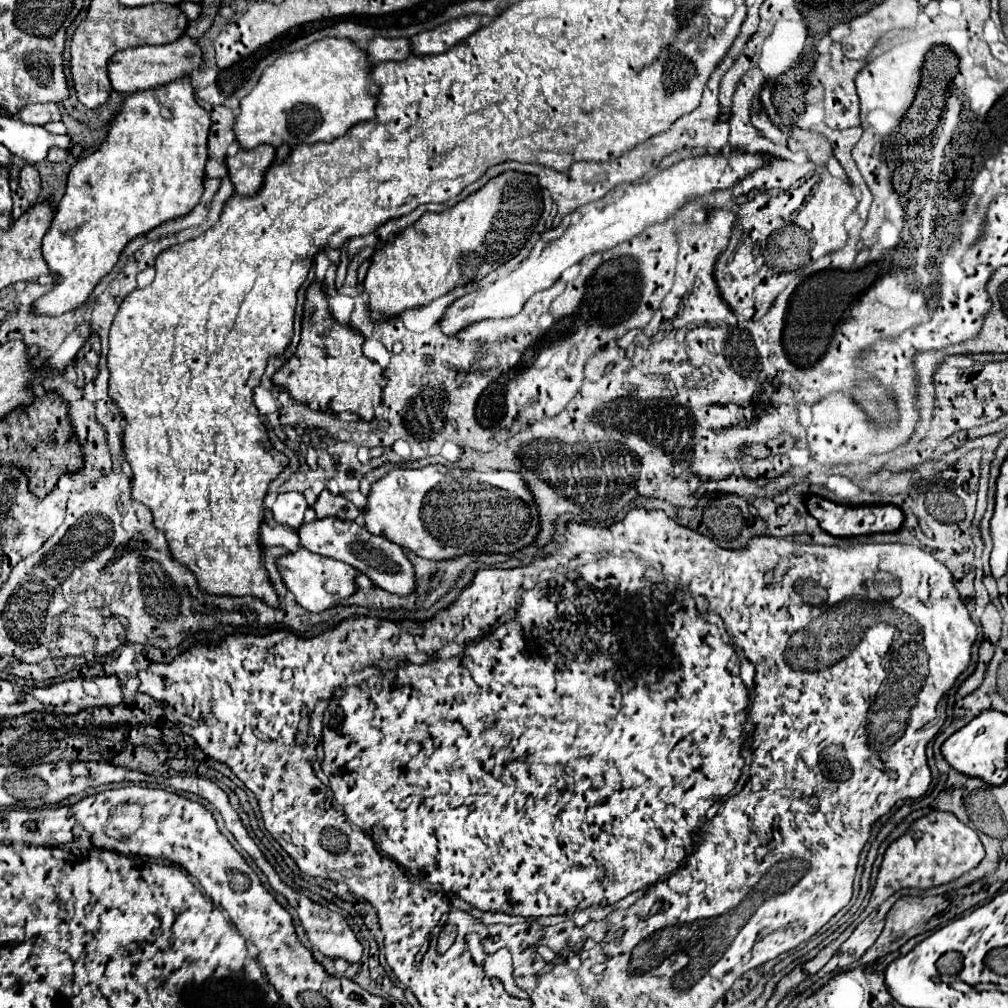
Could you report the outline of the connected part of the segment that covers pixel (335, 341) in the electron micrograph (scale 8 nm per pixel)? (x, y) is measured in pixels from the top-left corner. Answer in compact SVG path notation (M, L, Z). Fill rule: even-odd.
M313 281L307 289L299 347L295 355L277 369L273 383L285 387L295 401L317 401L321 409L331 407L333 413L351 411L365 421L371 421L375 407L381 403L383 369L379 367L379 363L363 355L363 343L363 335L359 335L351 325L335 321L329 311L323 285L319 281Z

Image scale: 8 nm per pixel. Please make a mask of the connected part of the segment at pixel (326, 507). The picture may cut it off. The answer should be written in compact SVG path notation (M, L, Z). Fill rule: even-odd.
M321 491L313 509L315 509L319 519L333 515L333 517L339 517L339 519L351 519L353 521L353 519L359 517L359 509L353 503L345 501L341 495L333 495L329 491Z

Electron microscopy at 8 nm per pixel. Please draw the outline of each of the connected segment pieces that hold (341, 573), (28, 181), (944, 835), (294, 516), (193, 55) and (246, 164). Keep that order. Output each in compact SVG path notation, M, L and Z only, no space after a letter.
M297 549L293 553L281 555L277 559L277 569L283 577L285 587L295 595L297 603L313 613L325 611L333 605L337 605L341 599L349 597L351 593L355 593L355 577L357 577L357 569L337 561L337 559L329 559L329 557L321 557L317 553L311 553L307 549Z
M25 165L19 169L19 185L23 191L41 191L41 181L39 181L39 171L33 165Z
M943 811L929 813L917 819L905 835L901 835L897 841L889 845L879 869L877 885L869 899L869 907L859 917L865 919L889 895L893 895L899 889L905 889L905 887L929 889L929 887L949 883L961 877L963 873L975 869L983 857L985 857L983 843L979 841L979 835L973 829L963 825L953 813L943 813Z
M289 491L289 493L279 493L271 511L277 523L289 525L293 529L299 529L303 523L303 513L307 509L305 495L299 491Z
M183 35L177 41L167 43L167 45L143 45L143 47L119 51L115 57L111 57L107 71L109 71L111 89L127 95L127 93L151 89L151 87L169 83L173 79L179 79L183 75L189 75L193 69L199 67L199 63L201 63L199 47L195 45L195 41L191 37Z
M259 145L257 149L245 149L239 147L235 155L227 155L225 163L229 169L229 179L235 185L235 191L239 195L253 195L263 183L263 173L267 167L275 161L275 149L273 145Z

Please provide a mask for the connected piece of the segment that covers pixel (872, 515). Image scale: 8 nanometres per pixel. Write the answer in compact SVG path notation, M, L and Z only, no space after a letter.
M807 495L805 505L809 513L819 521L819 527L835 537L851 537L851 535L869 535L883 531L897 531L903 523L903 513L895 505L839 505L819 495Z

